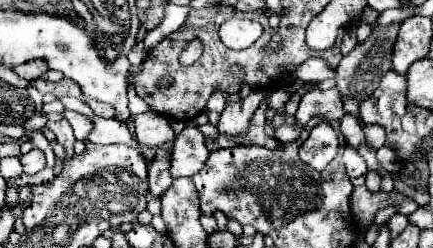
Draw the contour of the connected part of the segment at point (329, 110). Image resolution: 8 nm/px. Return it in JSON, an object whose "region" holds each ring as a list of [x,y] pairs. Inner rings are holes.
{"region":[[[337,88],[331,90],[313,90],[307,92],[303,96],[303,100],[299,102],[299,110],[297,110],[297,122],[299,126],[305,126],[313,116],[319,118],[343,118],[343,108],[341,108],[341,96],[337,92]]]}

